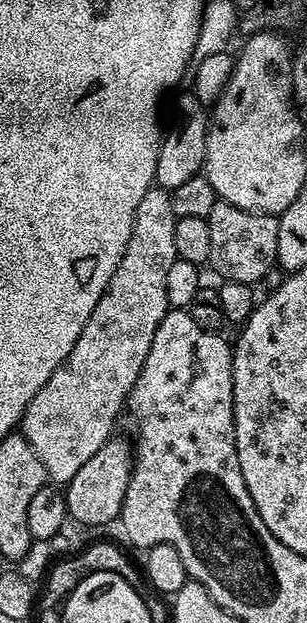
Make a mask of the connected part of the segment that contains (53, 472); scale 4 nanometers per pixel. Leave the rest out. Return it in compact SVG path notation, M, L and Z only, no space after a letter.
M150 188L143 196L143 200L139 200L139 208L135 208L135 224L131 232L131 240L127 244L123 260L119 260L119 268L115 268L115 272L111 276L111 280L107 284L99 304L95 304L95 312L91 312L91 320L87 320L79 340L75 340L75 348L71 348L71 356L67 356L67 360L54 372L51 380L47 380L47 384L43 384L43 388L39 388L39 392L35 392L35 400L31 400L31 404L27 404L27 408L21 417L19 433L25 437L27 444L31 444L31 448L35 448L35 456L39 456L39 460L43 460L43 468L46 475L54 483L67 484L70 482L75 476L75 472L79 472L79 468L83 468L83 464L87 464L87 460L91 460L91 456L95 456L95 452L99 452L99 448L103 448L103 444L109 441L114 433L113 425L116 424L117 417L120 416L121 410L123 414L126 409L131 388L135 384L135 380L139 380L139 372L143 368L143 360L147 360L147 352L151 352L151 340L155 340L155 328L159 328L159 320L163 320L165 313L171 309L167 298L167 272L170 271L172 262L178 259L175 252L175 224L178 218L171 208L169 195L170 191Z

